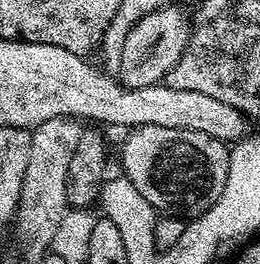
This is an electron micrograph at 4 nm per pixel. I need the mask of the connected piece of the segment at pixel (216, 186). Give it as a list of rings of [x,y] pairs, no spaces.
[[[138,126],[132,131],[128,140],[121,144],[121,166],[124,177],[135,184],[135,188],[151,203],[153,209],[165,212],[170,206],[170,211],[184,212],[189,216],[196,216],[211,208],[215,200],[223,192],[223,184],[227,184],[227,168],[229,167],[230,147],[224,142],[215,140],[203,132],[191,132],[179,128],[159,128],[158,126]]]

